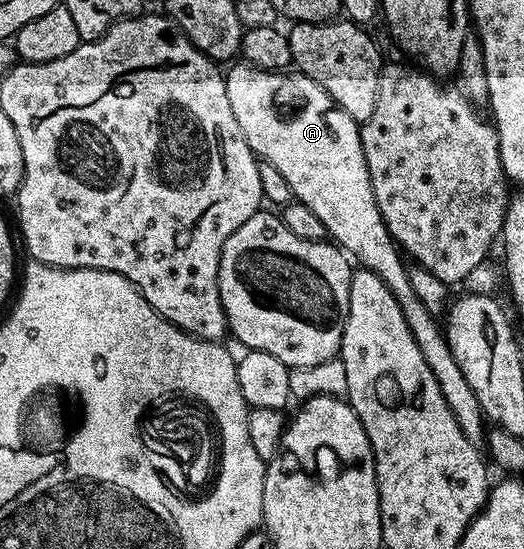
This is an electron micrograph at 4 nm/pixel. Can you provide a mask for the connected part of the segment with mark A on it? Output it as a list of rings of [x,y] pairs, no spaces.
[[[243,62],[233,63],[229,68],[232,69],[227,69],[226,72],[226,94],[230,98],[230,110],[234,110],[234,118],[238,118],[238,126],[242,126],[242,134],[252,151],[263,163],[274,166],[274,170],[278,170],[278,174],[286,178],[293,197],[310,206],[314,214],[318,214],[322,226],[326,226],[328,236],[359,267],[378,274],[378,278],[386,282],[386,290],[390,290],[398,306],[402,306],[402,314],[406,318],[406,324],[410,326],[410,334],[414,334],[414,342],[418,342],[418,350],[422,350],[422,358],[426,358],[426,366],[430,366],[430,374],[434,374],[434,382],[438,382],[438,390],[442,390],[442,398],[446,398],[446,406],[450,406],[450,414],[454,414],[458,430],[466,434],[471,444],[483,445],[486,440],[486,417],[482,406],[478,406],[478,398],[474,398],[470,382],[466,382],[458,362],[454,362],[441,321],[432,316],[423,305],[422,299],[414,294],[407,276],[409,265],[388,232],[386,222],[378,210],[378,202],[374,202],[374,190],[370,186],[370,174],[366,170],[366,158],[360,141],[360,124],[350,118],[346,110],[339,108],[330,98],[330,94],[322,90],[322,86],[318,86],[318,82],[303,76],[298,70],[264,72],[261,68],[254,68]]]

